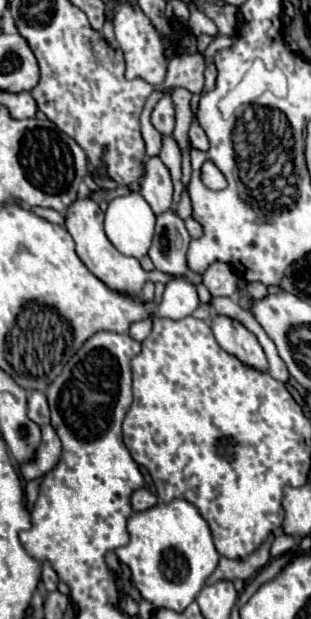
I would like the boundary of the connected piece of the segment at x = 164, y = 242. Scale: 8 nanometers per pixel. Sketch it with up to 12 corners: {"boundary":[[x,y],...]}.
{"boundary":[[173,211],[159,215],[149,257],[169,275],[189,273],[191,237]]}

